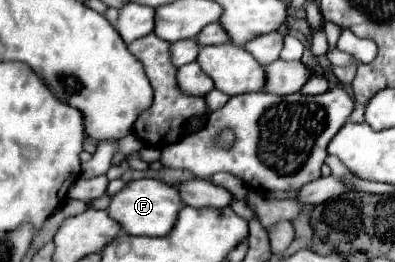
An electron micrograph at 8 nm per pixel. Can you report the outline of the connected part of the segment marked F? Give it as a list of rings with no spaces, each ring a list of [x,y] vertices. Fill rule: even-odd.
[[[134,180],[122,192],[112,196],[108,214],[132,236],[164,236],[176,226],[178,212],[184,208],[176,186],[168,186],[160,180]]]

